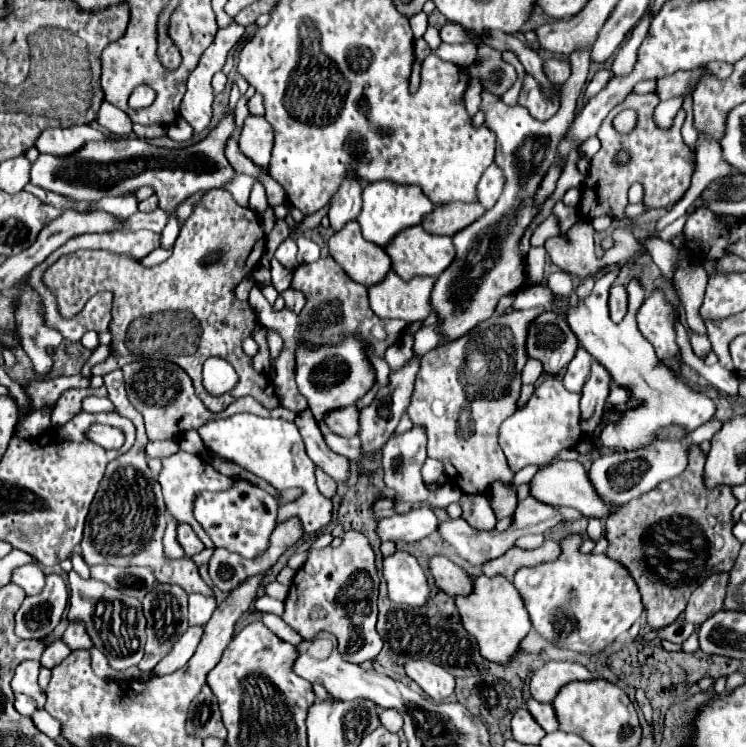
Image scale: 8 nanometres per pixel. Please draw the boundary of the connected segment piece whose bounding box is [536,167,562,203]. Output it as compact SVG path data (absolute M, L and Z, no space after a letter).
M552 167L552 169L548 171L548 175L544 177L544 181L542 181L540 189L538 189L536 203L544 203L544 201L554 193L554 189L556 189L556 181L558 181L560 173L562 173L562 169L560 169L560 167Z

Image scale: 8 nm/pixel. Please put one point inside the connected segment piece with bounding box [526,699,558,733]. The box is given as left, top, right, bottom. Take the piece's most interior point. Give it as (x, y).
(543, 712)

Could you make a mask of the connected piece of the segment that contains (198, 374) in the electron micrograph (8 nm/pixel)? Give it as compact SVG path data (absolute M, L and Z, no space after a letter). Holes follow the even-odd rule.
M214 189L212 193L206 193L206 197L194 207L192 215L182 223L180 235L174 243L174 251L164 263L160 263L152 269L146 269L138 261L134 261L126 255L118 257L118 255L112 255L108 251L76 251L76 253L60 257L54 265L50 265L44 271L42 281L54 293L56 303L58 303L58 311L65 318L72 318L79 313L87 300L98 291L109 290L113 292L112 323L110 323L112 353L104 363L98 363L90 369L92 375L106 375L114 369L120 369L126 363L142 359L142 355L144 357L156 357L156 359L168 359L168 361L180 365L192 377L198 397L202 399L202 403L210 411L214 411L214 403L218 405L216 409L226 409L232 401L246 397L246 395L260 401L266 409L274 409L274 407L280 407L280 401L274 393L274 383L272 383L270 375L254 371L252 359L242 349L242 341L246 337L250 337L252 329L256 327L256 313L248 301L240 301L234 295L236 285L248 273L252 273L252 269L260 261L262 253L264 253L264 231L260 227L258 213L248 209L248 207L238 205L228 191ZM214 253L216 253L216 259L208 265L202 265L202 259L206 259ZM208 357L222 357L224 361L228 361L236 369L238 383L234 389L226 391L224 395L212 395L204 389L202 365Z

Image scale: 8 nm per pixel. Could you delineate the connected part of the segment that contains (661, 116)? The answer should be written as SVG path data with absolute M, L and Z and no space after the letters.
M672 97L668 101L662 101L656 111L654 111L654 119L660 127L670 127L674 115L678 113L678 109L682 107L682 99L680 97Z

